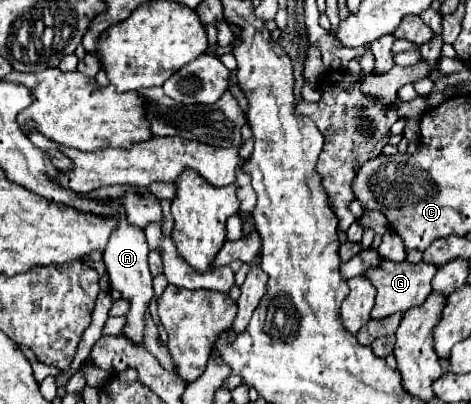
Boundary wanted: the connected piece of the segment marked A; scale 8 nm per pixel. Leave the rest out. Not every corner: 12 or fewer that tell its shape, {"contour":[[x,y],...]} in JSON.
{"contour":[[120,217],[104,263],[110,285],[130,303],[124,337],[144,345],[154,297],[148,243]]}

